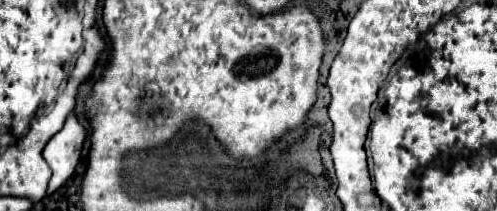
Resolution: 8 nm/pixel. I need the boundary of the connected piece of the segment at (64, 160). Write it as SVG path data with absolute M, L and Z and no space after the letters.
M69 115L65 121L65 127L47 141L43 149L43 157L53 171L47 187L47 195L55 193L73 175L81 157L85 135L87 131L79 123L79 119L75 115Z

